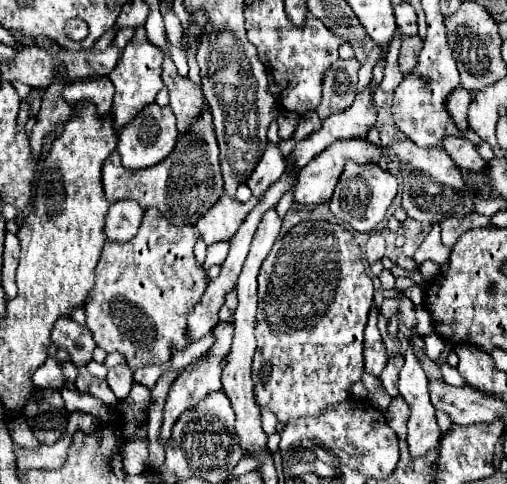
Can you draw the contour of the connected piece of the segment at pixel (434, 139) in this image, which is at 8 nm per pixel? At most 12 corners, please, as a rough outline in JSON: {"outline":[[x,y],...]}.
{"outline":[[442,20],[394,90],[394,122],[418,146],[460,136],[444,98],[460,84]]}

